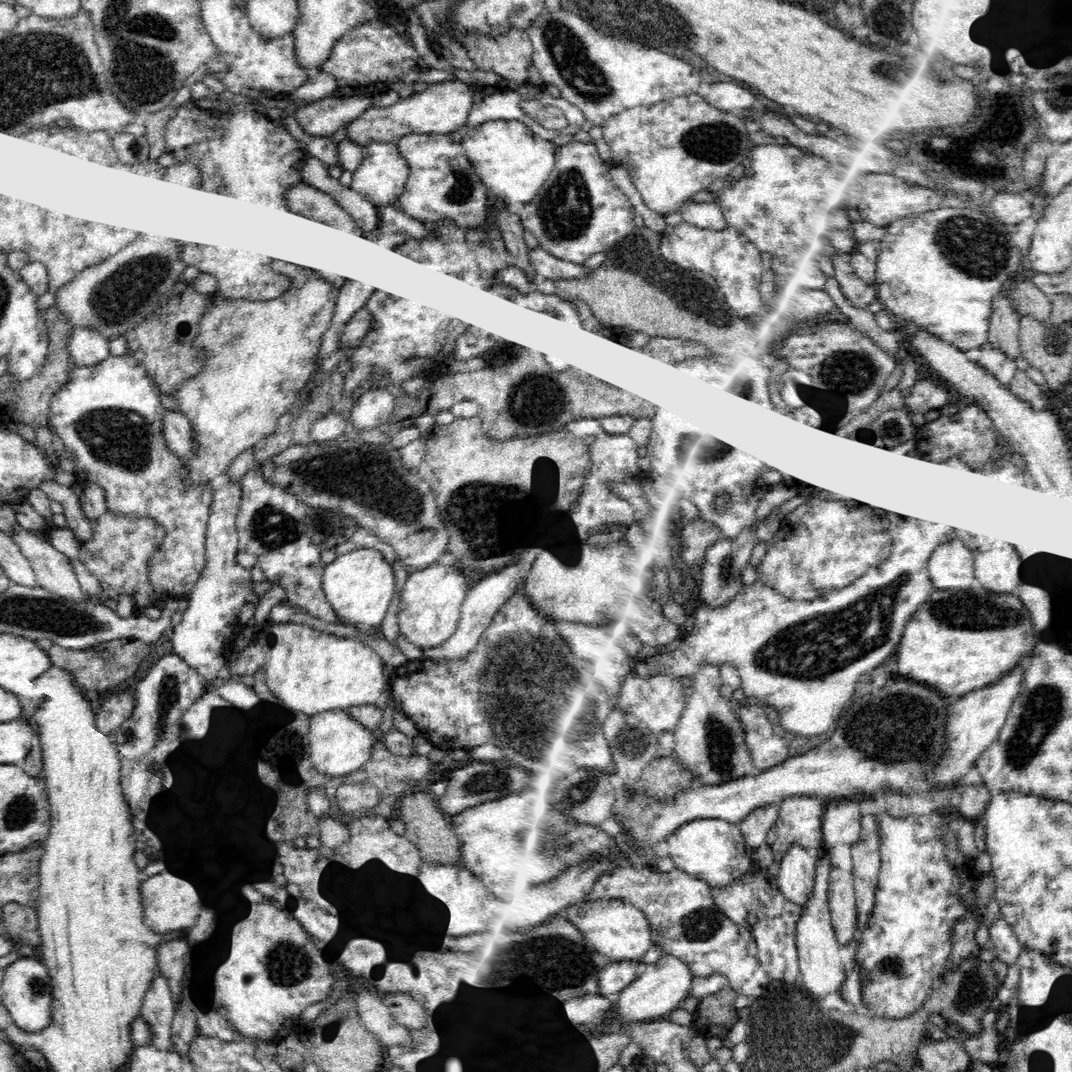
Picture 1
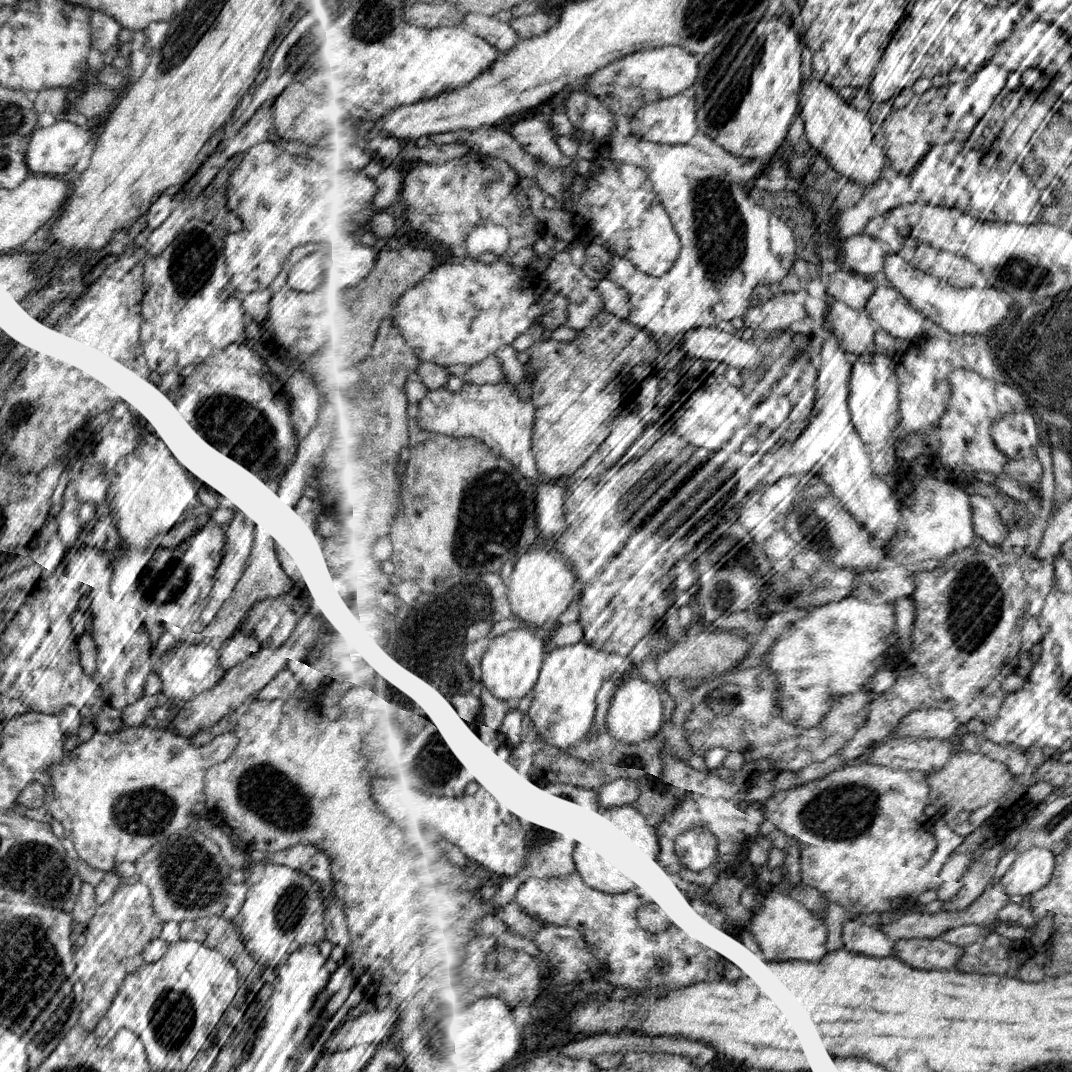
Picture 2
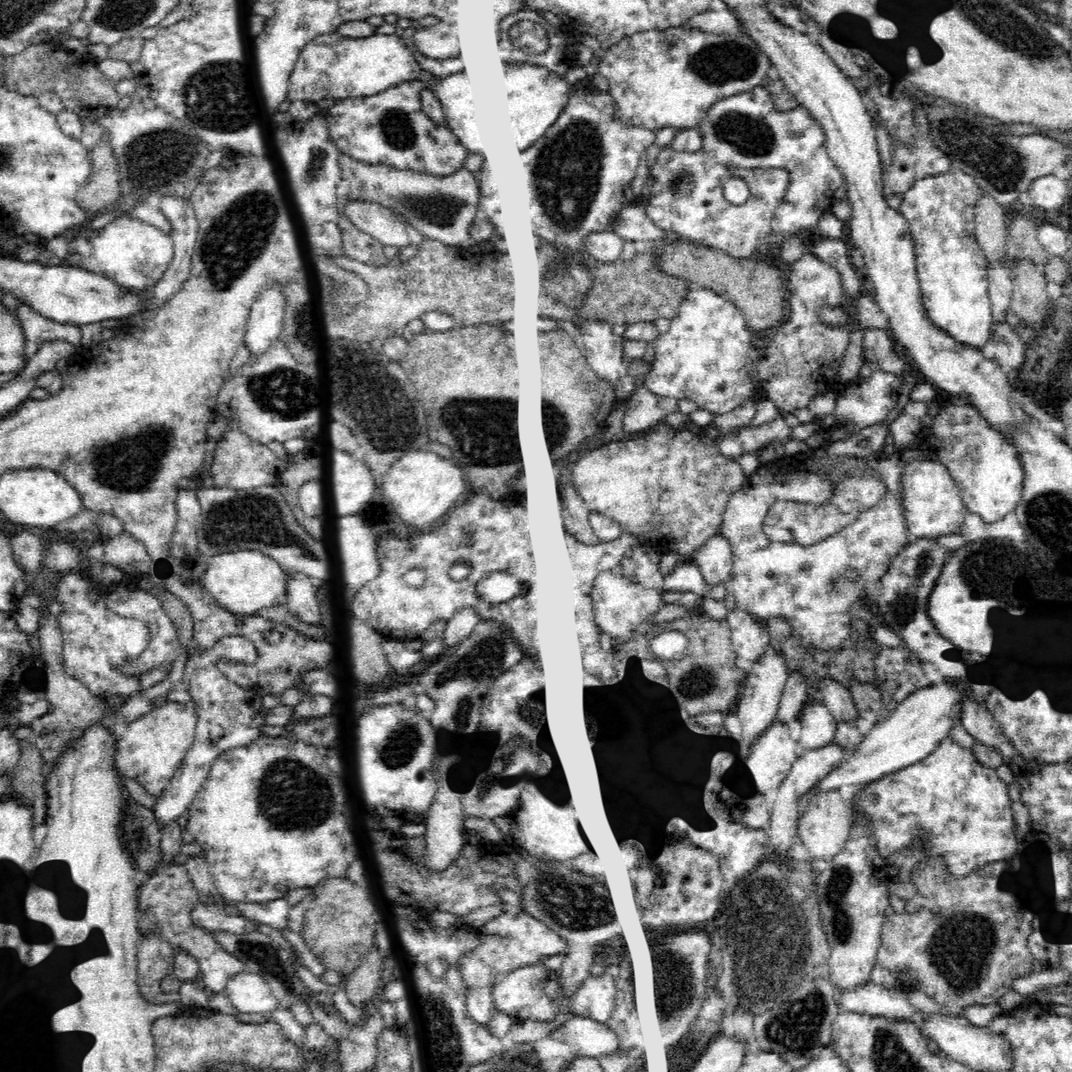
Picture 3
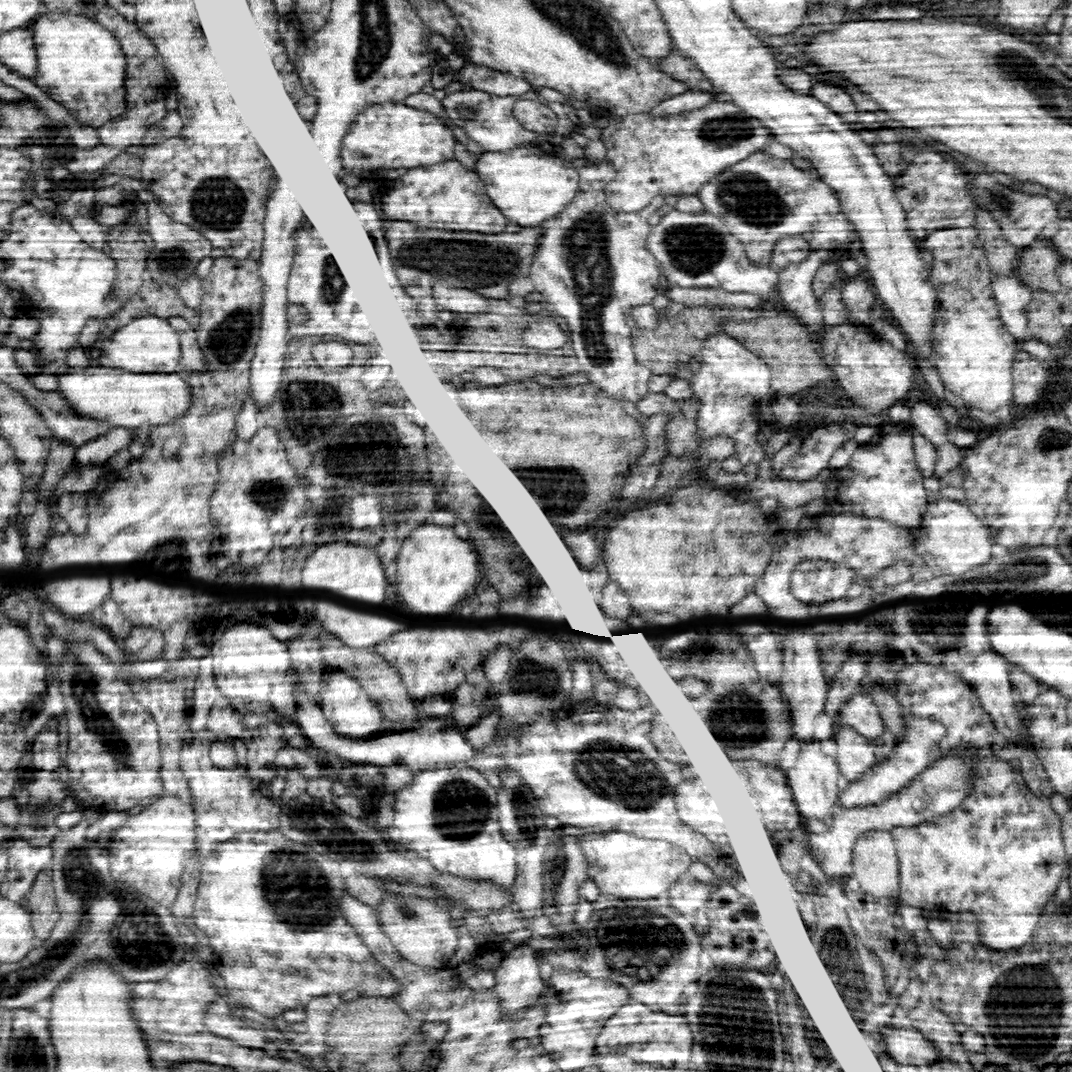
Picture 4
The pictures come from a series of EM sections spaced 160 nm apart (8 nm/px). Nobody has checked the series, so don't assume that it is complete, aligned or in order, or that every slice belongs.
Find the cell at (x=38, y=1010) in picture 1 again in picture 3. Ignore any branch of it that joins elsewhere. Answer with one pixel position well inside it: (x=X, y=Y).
(x=4, y=829)

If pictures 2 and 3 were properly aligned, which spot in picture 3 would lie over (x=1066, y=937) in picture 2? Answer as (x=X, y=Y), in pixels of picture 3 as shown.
(x=187, y=1033)

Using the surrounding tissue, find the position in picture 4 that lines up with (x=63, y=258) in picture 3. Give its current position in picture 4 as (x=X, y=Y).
(x=85, y=366)

